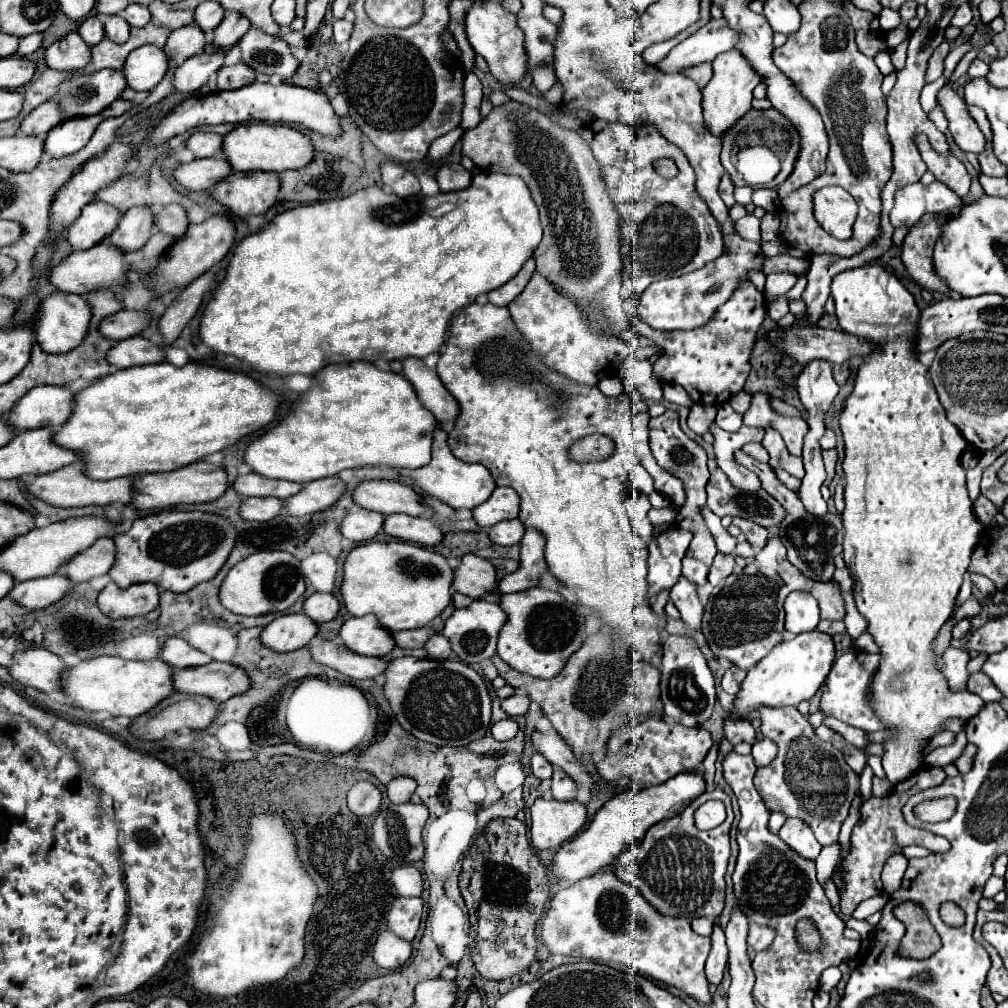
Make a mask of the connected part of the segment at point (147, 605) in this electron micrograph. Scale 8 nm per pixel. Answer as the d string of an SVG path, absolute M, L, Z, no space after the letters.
M109 582L99 594L99 608L111 618L131 618L145 616L159 606L159 588L155 584L133 584L129 588L119 588Z

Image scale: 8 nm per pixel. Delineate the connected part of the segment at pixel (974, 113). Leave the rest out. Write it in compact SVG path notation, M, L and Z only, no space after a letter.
M967 106L967 110L969 110L971 118L973 118L973 120L979 124L979 128L983 130L985 138L987 138L987 140L993 140L993 132L991 132L991 126L989 126L987 116L983 114L983 110L981 110L981 108L975 108L975 106Z

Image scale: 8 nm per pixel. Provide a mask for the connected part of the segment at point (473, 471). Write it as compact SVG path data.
M439 424L437 430L435 430L435 436L433 436L433 460L427 466L417 468L417 470L407 470L407 472L399 470L399 474L411 476L413 482L421 490L425 490L433 498L439 498L441 502L449 504L455 510L459 510L459 508L475 508L475 506L479 506L481 502L485 502L493 494L495 480L493 480L491 472L483 464L467 464L467 462L457 460L451 454L449 446L447 446L447 437L447 432Z

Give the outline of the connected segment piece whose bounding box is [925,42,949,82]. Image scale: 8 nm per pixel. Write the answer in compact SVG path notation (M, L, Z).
M943 42L941 46L935 48L933 56L929 58L929 66L927 66L927 76L925 76L927 82L933 82L939 76L943 76L943 60L947 54L949 54L949 42Z

